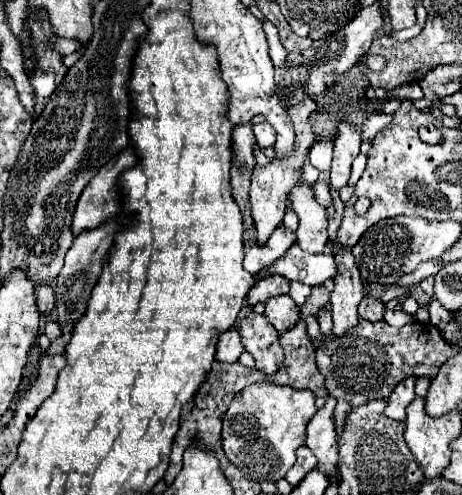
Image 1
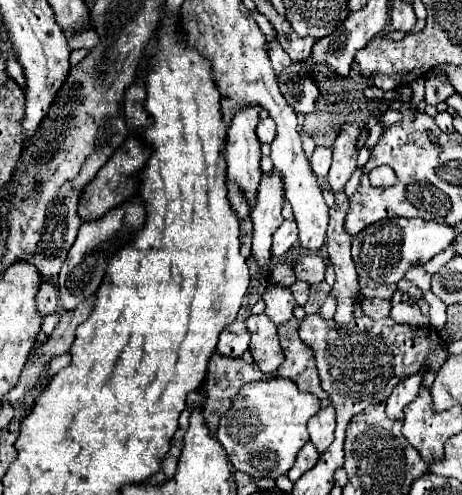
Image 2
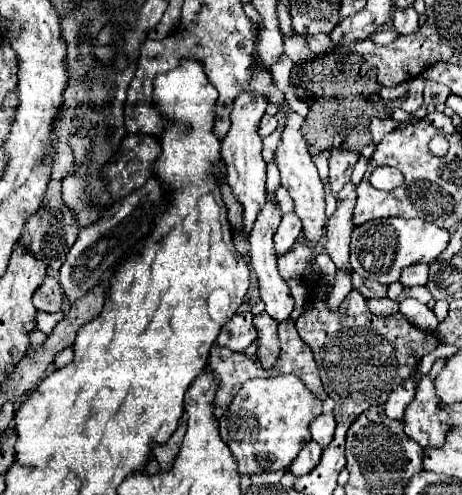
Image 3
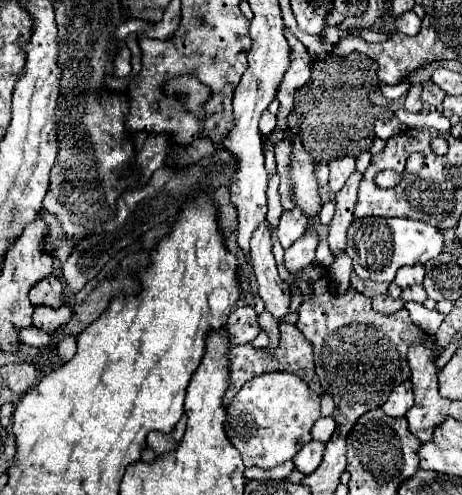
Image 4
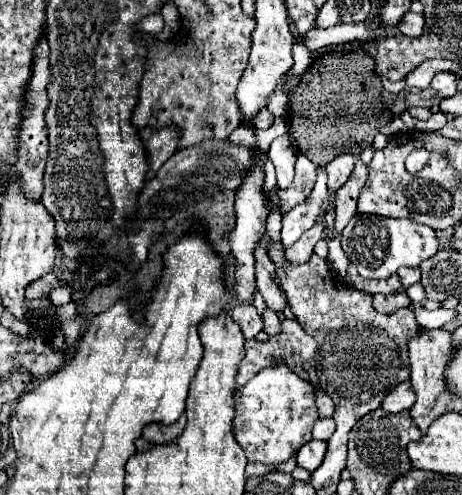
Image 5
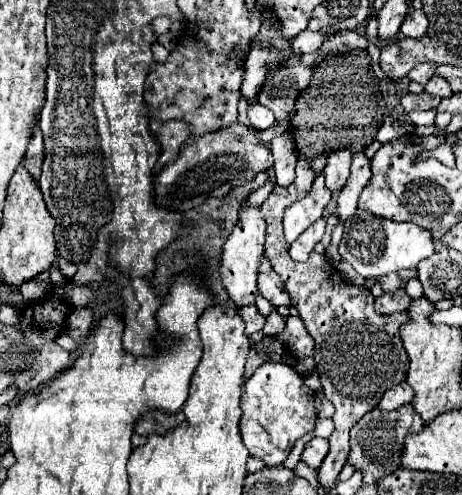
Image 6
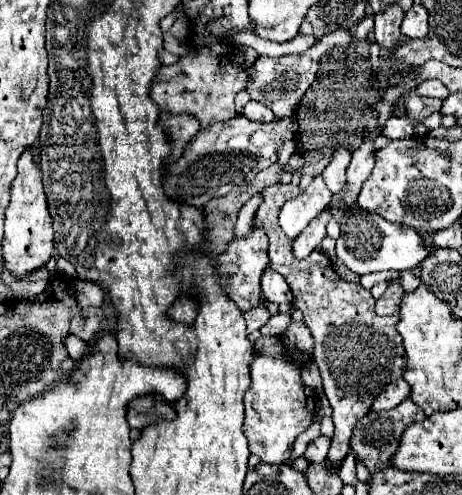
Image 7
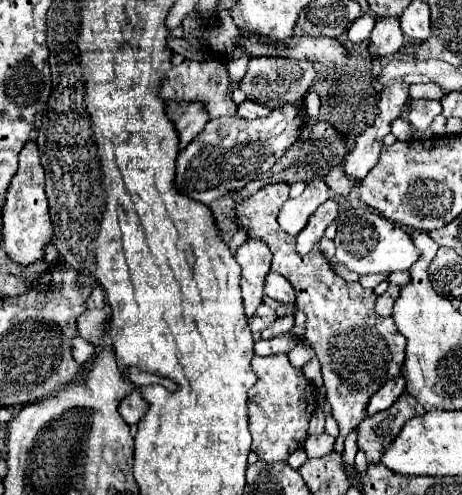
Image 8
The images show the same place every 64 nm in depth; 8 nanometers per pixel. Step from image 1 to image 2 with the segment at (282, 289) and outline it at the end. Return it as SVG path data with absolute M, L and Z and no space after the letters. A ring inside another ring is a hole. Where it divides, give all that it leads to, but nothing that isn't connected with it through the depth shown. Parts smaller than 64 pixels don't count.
M284 260L284 262L278 262L274 266L274 270L272 270L272 282L290 286L294 280L296 280L296 276L292 272L292 260Z

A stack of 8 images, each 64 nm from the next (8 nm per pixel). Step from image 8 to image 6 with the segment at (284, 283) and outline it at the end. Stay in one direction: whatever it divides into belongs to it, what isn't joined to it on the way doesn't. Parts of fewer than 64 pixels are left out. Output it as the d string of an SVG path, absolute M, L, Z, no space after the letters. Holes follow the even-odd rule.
M264 258L262 260L262 266L260 266L260 274L258 274L258 290L260 294L270 300L276 308L278 306L290 306L290 298L288 298L288 292L284 288L284 282L276 276L276 272L272 270L270 262Z

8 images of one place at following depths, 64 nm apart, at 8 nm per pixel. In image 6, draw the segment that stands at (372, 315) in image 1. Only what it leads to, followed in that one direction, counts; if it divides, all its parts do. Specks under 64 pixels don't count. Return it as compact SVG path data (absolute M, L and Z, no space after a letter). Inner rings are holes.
M398 288L398 290L392 290L392 292L384 292L380 298L376 298L376 312L388 316L388 314L394 314L394 312L400 312L400 310L406 310L410 304L410 296L406 294L404 288Z

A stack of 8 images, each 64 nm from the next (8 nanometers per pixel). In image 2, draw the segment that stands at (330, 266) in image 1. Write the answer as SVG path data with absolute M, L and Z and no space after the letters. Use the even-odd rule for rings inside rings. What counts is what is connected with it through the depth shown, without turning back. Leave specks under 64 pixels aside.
M314 254L298 256L294 272L296 272L296 278L302 282L308 282L308 284L322 282L324 280L324 260Z

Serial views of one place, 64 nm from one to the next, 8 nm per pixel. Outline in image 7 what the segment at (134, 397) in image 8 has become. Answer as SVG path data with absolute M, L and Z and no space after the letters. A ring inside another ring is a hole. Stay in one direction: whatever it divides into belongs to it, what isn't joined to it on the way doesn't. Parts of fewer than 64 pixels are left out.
M138 396L126 408L126 420L128 420L130 428L142 430L144 426L156 422L158 416L176 418L176 412L172 408L168 408L164 402L156 402L150 396Z

